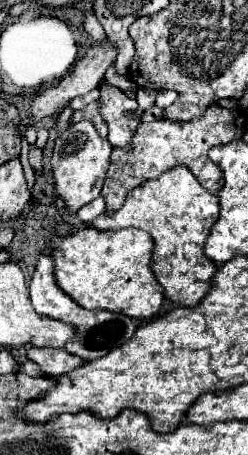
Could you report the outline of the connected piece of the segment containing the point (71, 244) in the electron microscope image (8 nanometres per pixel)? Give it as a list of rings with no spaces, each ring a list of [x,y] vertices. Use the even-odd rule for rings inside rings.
[[[80,228],[62,238],[60,246],[54,248],[54,278],[60,290],[82,308],[122,312],[138,320],[148,320],[160,312],[164,302],[162,286],[154,280],[150,270],[152,250],[154,242],[150,242],[150,236],[136,228],[104,232]]]

